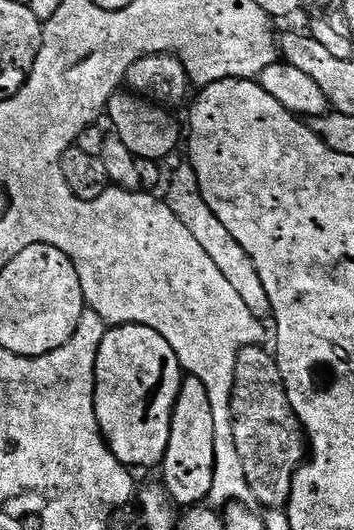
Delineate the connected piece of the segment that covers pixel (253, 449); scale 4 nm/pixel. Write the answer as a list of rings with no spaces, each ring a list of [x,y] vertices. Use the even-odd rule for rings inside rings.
[[[265,346],[242,347],[235,362],[235,382],[231,394],[231,426],[235,434],[236,449],[243,460],[243,468],[252,492],[252,499],[263,504],[267,510],[285,510],[291,498],[291,486],[307,456],[307,437],[301,427],[299,418],[287,398],[287,386],[283,374],[279,374],[276,355],[268,352]]]

